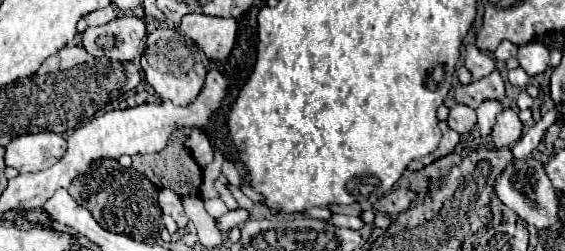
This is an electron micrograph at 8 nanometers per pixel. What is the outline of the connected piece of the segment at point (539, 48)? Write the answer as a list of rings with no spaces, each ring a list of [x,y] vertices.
[[[534,41],[534,43],[518,47],[516,59],[518,59],[520,67],[530,77],[534,77],[534,75],[540,75],[540,73],[546,71],[546,67],[548,67],[548,49],[542,43]]]

